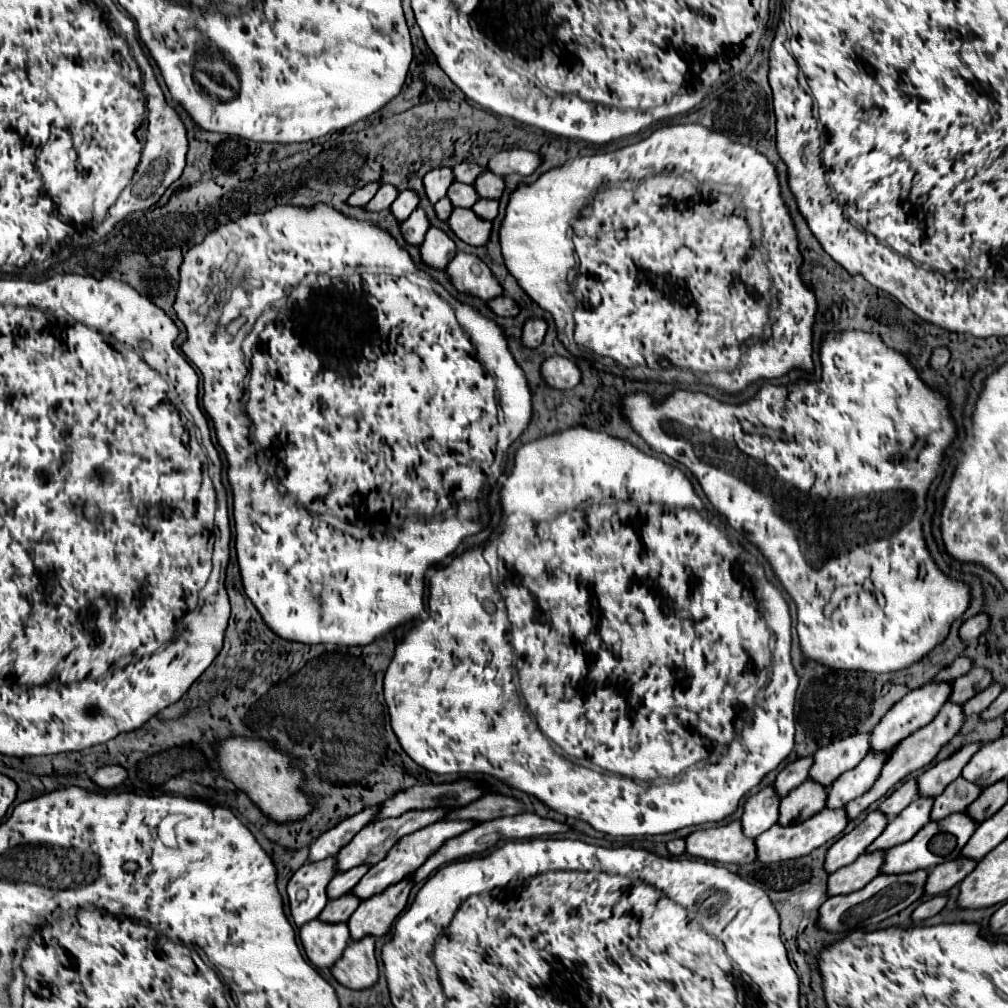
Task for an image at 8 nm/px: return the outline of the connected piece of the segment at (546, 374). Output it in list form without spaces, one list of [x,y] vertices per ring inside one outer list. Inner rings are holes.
[[[548,357],[540,365],[540,375],[548,387],[558,391],[572,389],[580,383],[578,365],[572,359],[564,359],[564,357]]]

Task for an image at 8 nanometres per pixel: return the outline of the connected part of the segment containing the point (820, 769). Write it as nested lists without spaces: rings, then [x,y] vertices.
[[[856,733],[856,735],[850,735],[848,739],[840,739],[822,747],[814,755],[814,763],[810,767],[808,779],[828,789],[842,773],[854,769],[866,757],[868,739],[870,735]]]

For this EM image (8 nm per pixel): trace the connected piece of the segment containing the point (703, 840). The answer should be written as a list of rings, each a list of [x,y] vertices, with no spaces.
[[[730,821],[728,825],[698,829],[690,833],[686,837],[686,853],[696,859],[734,865],[756,861],[754,839],[744,837],[740,831],[740,821]]]

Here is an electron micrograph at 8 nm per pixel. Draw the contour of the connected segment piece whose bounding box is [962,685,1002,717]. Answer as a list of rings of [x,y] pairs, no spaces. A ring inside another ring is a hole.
[[[990,685],[988,689],[984,689],[984,691],[980,691],[978,695],[974,695],[968,703],[964,703],[962,705],[962,711],[964,711],[964,715],[966,717],[970,717],[970,715],[978,715],[978,713],[982,713],[998,695],[1000,695],[1000,687],[998,685]]]

